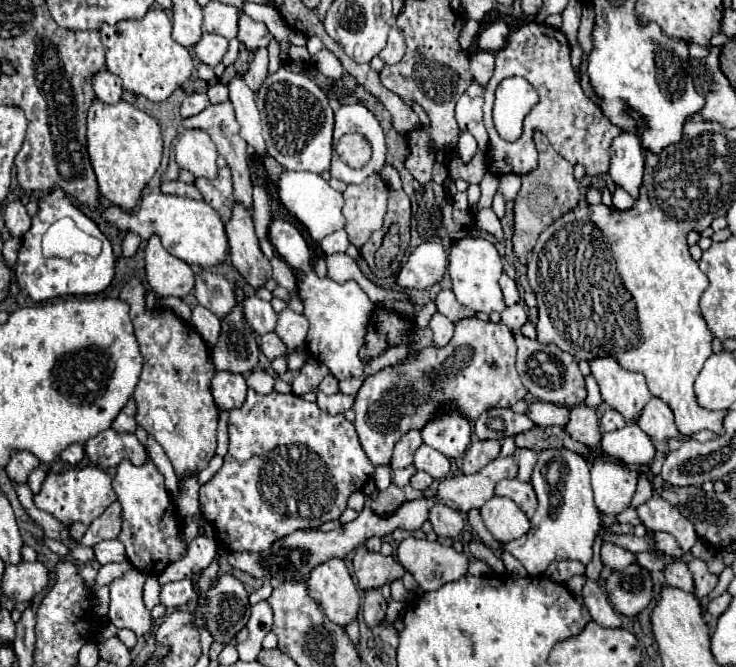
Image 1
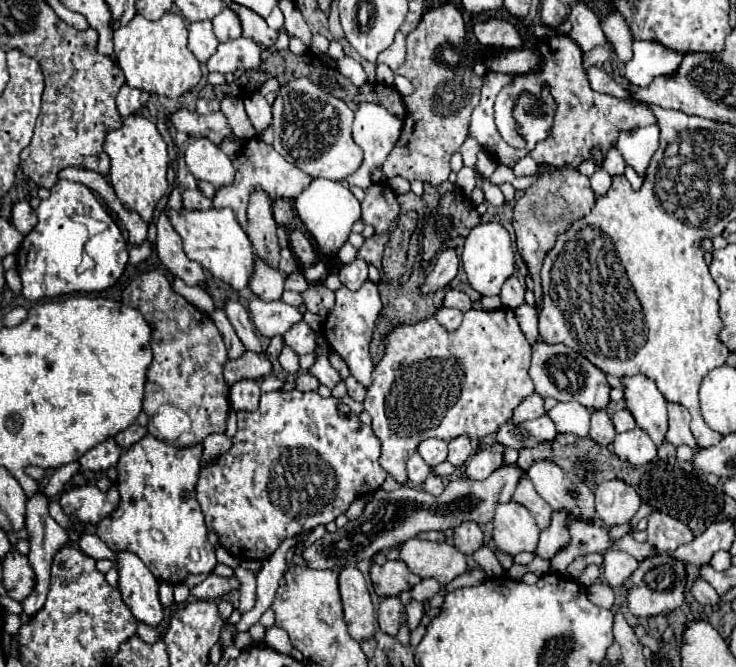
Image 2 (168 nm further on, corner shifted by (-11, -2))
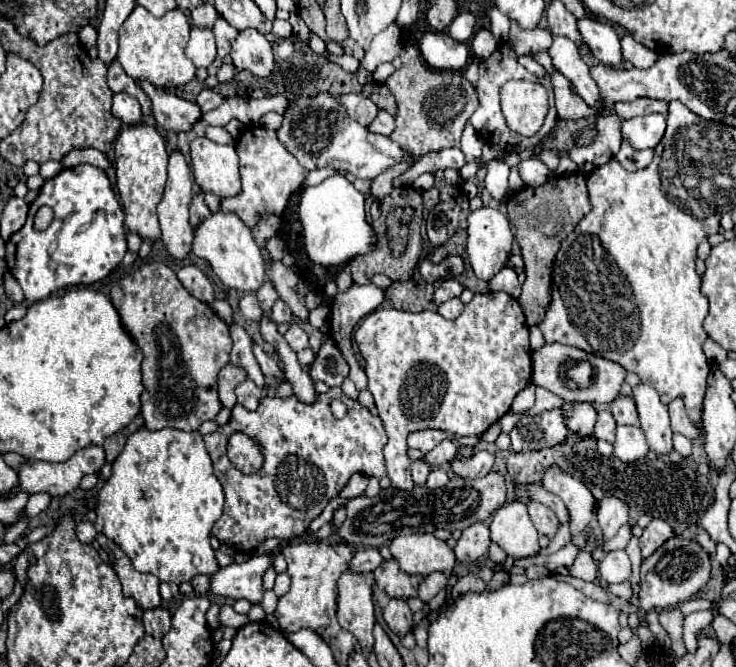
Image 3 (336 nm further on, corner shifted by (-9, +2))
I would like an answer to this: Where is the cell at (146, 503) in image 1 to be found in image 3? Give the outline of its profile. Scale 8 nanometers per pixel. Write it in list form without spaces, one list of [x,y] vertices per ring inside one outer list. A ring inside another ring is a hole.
[[[139,428],[127,438],[123,452],[113,462],[113,474],[101,488],[97,500],[95,530],[119,544],[119,548],[131,558],[135,570],[149,572],[161,582],[175,584],[189,582],[195,574],[211,576],[217,572],[219,564],[209,544],[209,536],[213,524],[221,518],[225,496],[219,480],[213,476],[211,458],[199,432],[183,432],[175,428],[151,432]]]

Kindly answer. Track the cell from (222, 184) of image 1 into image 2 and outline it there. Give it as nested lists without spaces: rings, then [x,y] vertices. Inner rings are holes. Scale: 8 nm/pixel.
[[[249,138],[245,140],[241,152],[237,154],[237,158],[233,160],[233,166],[237,170],[235,174],[235,182],[229,186],[223,186],[217,190],[215,198],[213,198],[213,206],[215,208],[231,208],[239,220],[239,224],[245,228],[247,226],[247,202],[249,196],[257,190],[263,190],[271,200],[277,198],[287,198],[293,200],[297,198],[309,184],[311,184],[311,176],[301,172],[297,166],[291,166],[271,144],[265,144],[261,138]]]

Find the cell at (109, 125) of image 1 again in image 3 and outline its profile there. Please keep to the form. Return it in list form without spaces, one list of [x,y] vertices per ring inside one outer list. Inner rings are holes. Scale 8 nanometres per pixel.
[[[149,124],[125,126],[115,140],[117,190],[121,194],[121,202],[125,210],[125,226],[131,232],[137,232],[141,238],[151,238],[151,240],[161,238],[155,208],[163,196],[167,182],[167,160],[169,154],[165,150],[163,136]]]

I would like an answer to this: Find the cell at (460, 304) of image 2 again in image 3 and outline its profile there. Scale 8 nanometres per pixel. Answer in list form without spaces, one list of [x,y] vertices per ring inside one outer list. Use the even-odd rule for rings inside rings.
[[[447,278],[447,280],[443,280],[441,286],[435,290],[433,300],[435,300],[435,304],[439,306],[439,304],[451,300],[451,298],[459,298],[461,292],[463,292],[463,286],[461,286],[455,278]]]

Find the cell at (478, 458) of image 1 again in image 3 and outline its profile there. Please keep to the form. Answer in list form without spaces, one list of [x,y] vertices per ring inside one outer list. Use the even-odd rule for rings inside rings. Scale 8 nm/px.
[[[479,450],[469,460],[455,458],[451,462],[451,468],[461,478],[481,478],[481,476],[487,476],[493,470],[493,462],[495,462],[493,454],[489,454],[485,450]]]

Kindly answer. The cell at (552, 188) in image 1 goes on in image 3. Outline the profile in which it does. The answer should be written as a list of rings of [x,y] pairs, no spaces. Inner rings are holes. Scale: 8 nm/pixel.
[[[575,172],[567,178],[555,176],[539,188],[523,186],[519,192],[515,192],[509,198],[507,210],[509,210],[509,220],[515,226],[515,240],[521,246],[523,260],[525,260],[525,274],[527,274],[527,280],[523,282],[523,292],[517,298],[517,302],[523,308],[527,324],[533,326],[541,322],[545,314],[545,306],[551,296],[549,294],[551,266],[561,246],[561,240],[569,236],[577,226],[577,222],[591,210],[585,176],[581,172]]]

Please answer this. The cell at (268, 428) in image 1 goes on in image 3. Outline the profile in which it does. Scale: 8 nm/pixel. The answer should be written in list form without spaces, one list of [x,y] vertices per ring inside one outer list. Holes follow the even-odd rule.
[[[329,388],[327,394],[319,394],[317,402],[313,406],[305,402],[297,402],[297,396],[279,398],[279,396],[265,396],[259,400],[257,410],[245,410],[241,404],[235,404],[231,410],[231,420],[225,426],[219,426],[217,432],[205,436],[205,448],[213,462],[213,474],[223,486],[225,492],[225,508],[221,518],[213,524],[213,536],[221,542],[231,546],[237,552],[253,552],[261,542],[267,538],[295,538],[301,532],[307,530],[309,522],[317,518],[329,500],[337,498],[339,492],[347,486],[349,478],[355,472],[361,472],[365,476],[381,478],[385,476],[385,462],[383,462],[383,446],[387,444],[387,434],[383,430],[383,424],[379,416],[371,416],[367,408],[363,408],[357,400],[351,400],[343,394],[341,388]],[[333,398],[339,398],[347,404],[349,412],[343,420],[333,418],[329,410],[329,402]],[[241,432],[253,440],[259,442],[261,454],[263,454],[263,466],[259,472],[243,474],[237,470],[237,466],[227,456],[227,442],[231,434]]]

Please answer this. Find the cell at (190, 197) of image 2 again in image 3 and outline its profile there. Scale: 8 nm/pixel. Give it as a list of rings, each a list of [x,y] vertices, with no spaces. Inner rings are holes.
[[[195,194],[193,196],[193,200],[191,200],[191,204],[189,204],[189,222],[191,222],[191,226],[197,226],[203,218],[207,218],[211,212],[209,212],[209,208],[207,208],[207,204],[205,204],[205,200],[203,200],[203,194]]]

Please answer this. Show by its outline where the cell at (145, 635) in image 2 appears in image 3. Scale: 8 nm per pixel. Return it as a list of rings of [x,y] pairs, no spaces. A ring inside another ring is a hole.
[[[155,608],[155,610],[145,610],[143,612],[143,626],[145,632],[157,640],[161,640],[169,628],[171,628],[171,616],[167,610],[163,608]]]

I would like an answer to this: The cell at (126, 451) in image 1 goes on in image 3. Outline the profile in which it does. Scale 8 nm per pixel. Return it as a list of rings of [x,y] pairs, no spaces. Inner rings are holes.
[[[87,446],[87,448],[81,448],[81,450],[77,450],[67,462],[39,462],[39,460],[33,460],[33,462],[25,462],[21,468],[19,468],[19,488],[15,490],[15,492],[19,492],[19,490],[27,490],[29,494],[35,494],[35,492],[49,492],[51,496],[65,496],[65,494],[69,494],[69,492],[73,492],[73,490],[77,490],[77,486],[79,486],[79,482],[81,482],[81,478],[85,476],[85,474],[91,474],[91,472],[99,472],[101,470],[101,466],[105,464],[105,450],[101,448],[101,446]]]

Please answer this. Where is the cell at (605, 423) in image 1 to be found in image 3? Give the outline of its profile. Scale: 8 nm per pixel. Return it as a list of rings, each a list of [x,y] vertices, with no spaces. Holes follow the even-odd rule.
[[[617,396],[611,404],[611,414],[619,426],[621,424],[639,424],[635,402],[629,396]]]

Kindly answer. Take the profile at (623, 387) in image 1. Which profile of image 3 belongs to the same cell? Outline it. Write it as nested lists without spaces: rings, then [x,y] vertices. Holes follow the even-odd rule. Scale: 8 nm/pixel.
[[[641,382],[633,386],[633,400],[637,404],[639,422],[647,436],[649,448],[657,454],[669,454],[673,450],[673,442],[671,442],[673,432],[669,428],[667,406],[661,404],[657,390]]]

